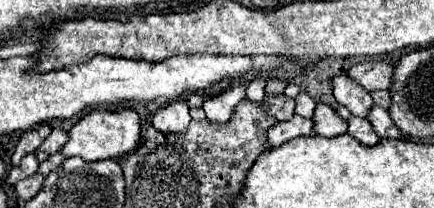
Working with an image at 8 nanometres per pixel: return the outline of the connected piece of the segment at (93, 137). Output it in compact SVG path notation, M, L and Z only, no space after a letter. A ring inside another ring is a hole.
M91 110L85 114L71 130L69 130L69 142L61 148L63 156L79 156L85 162L97 162L97 160L109 160L109 158L121 158L125 154L131 154L139 146L139 116L135 110Z

